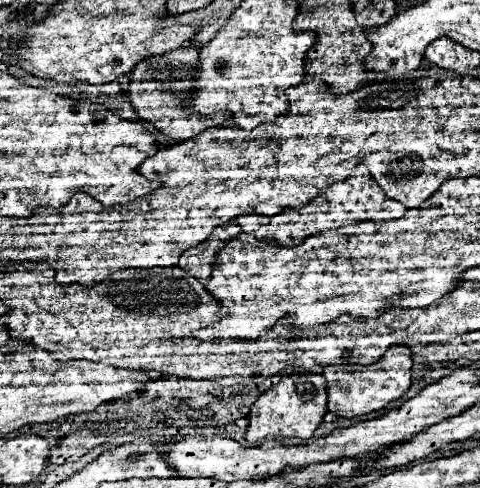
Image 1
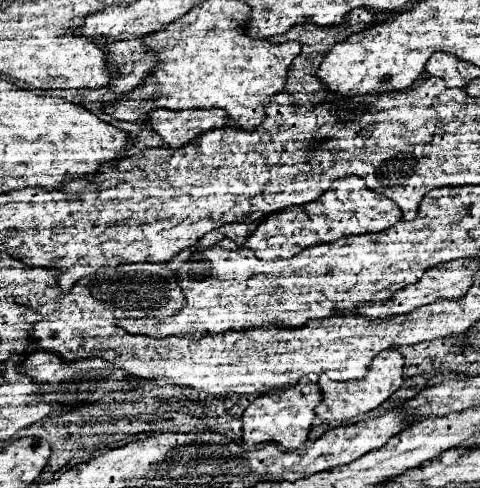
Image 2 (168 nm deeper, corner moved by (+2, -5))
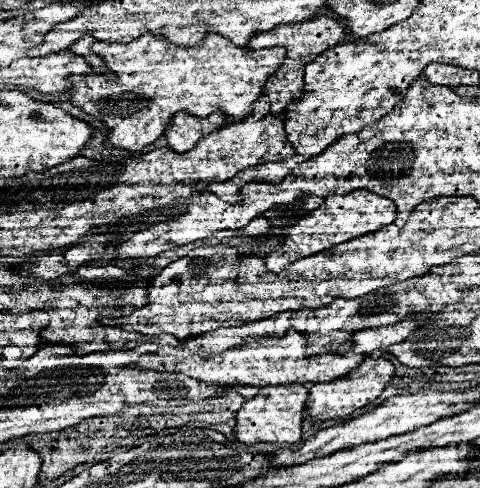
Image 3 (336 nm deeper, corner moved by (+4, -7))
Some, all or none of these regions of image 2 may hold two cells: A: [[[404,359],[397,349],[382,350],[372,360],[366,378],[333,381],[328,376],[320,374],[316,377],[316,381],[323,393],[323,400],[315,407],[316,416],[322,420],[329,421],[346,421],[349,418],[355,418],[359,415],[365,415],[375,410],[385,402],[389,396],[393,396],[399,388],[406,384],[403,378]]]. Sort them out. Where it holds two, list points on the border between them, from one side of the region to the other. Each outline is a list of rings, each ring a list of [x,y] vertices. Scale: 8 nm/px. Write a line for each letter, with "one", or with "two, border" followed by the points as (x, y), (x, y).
A: one

